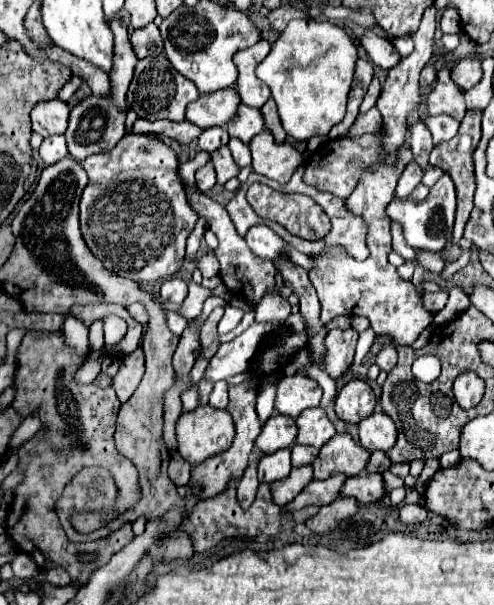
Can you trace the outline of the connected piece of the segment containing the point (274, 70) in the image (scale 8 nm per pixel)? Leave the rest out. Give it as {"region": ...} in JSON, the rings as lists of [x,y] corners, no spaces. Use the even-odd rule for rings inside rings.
{"region":[[[312,17],[292,19],[278,35],[268,57],[256,67],[256,77],[272,89],[282,125],[296,141],[328,135],[346,113],[346,99],[356,73],[358,49],[338,25]]]}

